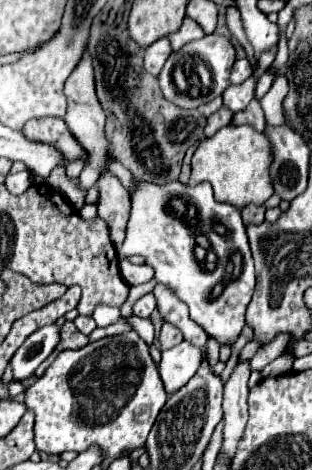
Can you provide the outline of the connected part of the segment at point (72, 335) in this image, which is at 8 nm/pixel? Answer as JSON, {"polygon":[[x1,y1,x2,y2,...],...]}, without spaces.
{"polygon":[[65,321,63,327,61,327,61,341,59,341,57,349,53,351,53,359,55,359,57,353,63,351,63,349,79,349,79,347,83,347,83,345,87,345,87,343,89,343,87,337,77,331,77,327,73,325,73,321]]}

